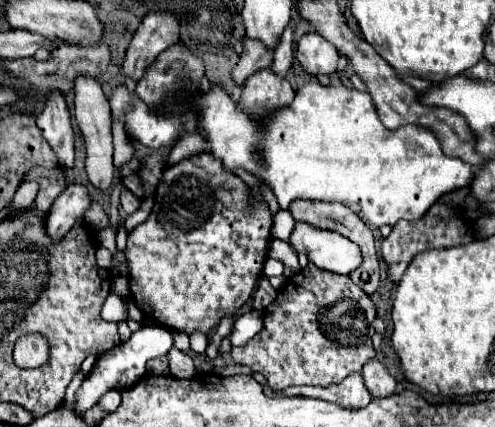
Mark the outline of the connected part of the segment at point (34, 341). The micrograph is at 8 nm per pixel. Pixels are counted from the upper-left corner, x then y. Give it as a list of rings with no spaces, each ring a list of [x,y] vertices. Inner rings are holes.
[[[40,333],[24,335],[16,341],[14,363],[22,369],[36,369],[48,361],[48,339]]]

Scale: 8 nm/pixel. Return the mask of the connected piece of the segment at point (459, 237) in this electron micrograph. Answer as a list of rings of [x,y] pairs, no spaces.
[[[436,201],[428,213],[418,219],[418,221],[398,221],[394,227],[392,227],[392,233],[388,239],[382,241],[382,257],[384,261],[388,263],[388,271],[390,271],[390,277],[394,283],[400,281],[404,269],[408,267],[410,259],[416,255],[416,253],[422,253],[426,249],[446,249],[446,247],[456,247],[456,245],[464,245],[464,243],[470,243],[474,239],[472,235],[472,229],[468,225],[464,225],[458,217],[458,211],[446,207],[442,201]]]

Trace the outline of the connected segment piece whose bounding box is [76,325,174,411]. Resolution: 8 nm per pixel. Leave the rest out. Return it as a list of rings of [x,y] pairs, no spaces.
[[[158,325],[140,327],[136,333],[132,333],[132,337],[128,341],[120,343],[116,349],[110,349],[110,351],[102,353],[98,357],[96,365],[86,375],[82,387],[76,393],[76,411],[86,411],[86,409],[94,407],[98,403],[98,399],[110,389],[128,389],[130,385],[138,383],[144,377],[146,361],[152,359],[152,357],[168,355],[168,351],[172,347],[174,347],[174,339],[172,339],[172,331],[170,329],[158,327]]]

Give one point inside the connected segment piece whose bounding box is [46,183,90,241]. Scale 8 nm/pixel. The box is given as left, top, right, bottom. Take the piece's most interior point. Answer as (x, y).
(70, 207)

